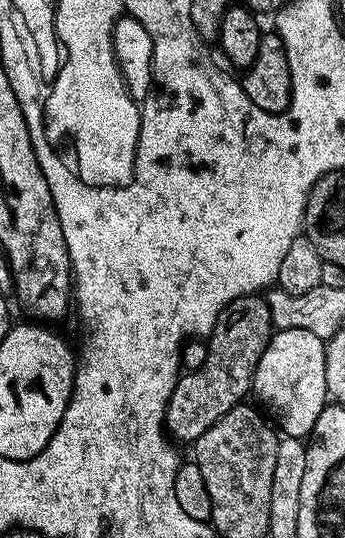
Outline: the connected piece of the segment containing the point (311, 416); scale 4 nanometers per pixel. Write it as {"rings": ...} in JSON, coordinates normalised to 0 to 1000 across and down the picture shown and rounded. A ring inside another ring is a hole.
{"rings":[[[823,612],[797,615],[786,636],[751,669],[733,710],[733,730],[771,751],[786,770],[800,777],[797,786],[838,814],[878,814],[901,809],[916,792],[922,773],[951,751],[951,723],[945,721],[942,630],[910,617],[884,612]]]}

